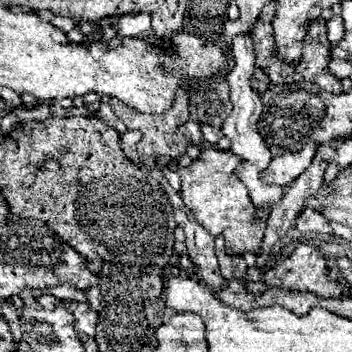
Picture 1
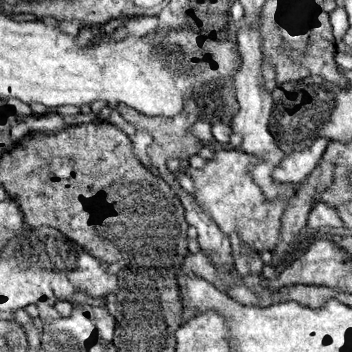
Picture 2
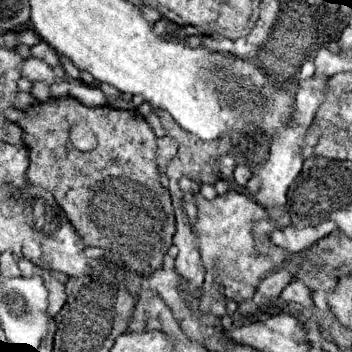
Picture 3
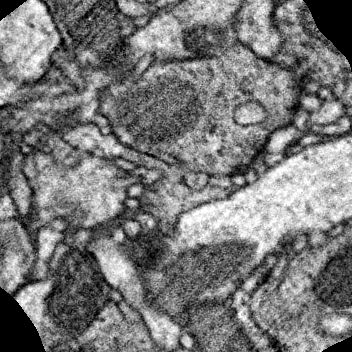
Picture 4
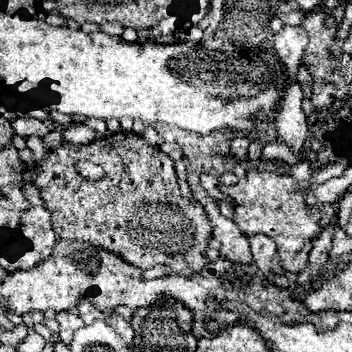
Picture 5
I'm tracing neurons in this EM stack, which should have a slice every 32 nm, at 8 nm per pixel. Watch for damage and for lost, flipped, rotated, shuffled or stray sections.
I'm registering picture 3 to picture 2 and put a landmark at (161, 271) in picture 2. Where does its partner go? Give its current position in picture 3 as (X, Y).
(129, 275)

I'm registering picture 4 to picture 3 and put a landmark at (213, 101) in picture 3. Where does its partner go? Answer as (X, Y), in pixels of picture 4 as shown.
(209, 242)

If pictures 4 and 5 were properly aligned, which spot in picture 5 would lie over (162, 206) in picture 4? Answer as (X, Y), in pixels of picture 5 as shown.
(215, 150)

